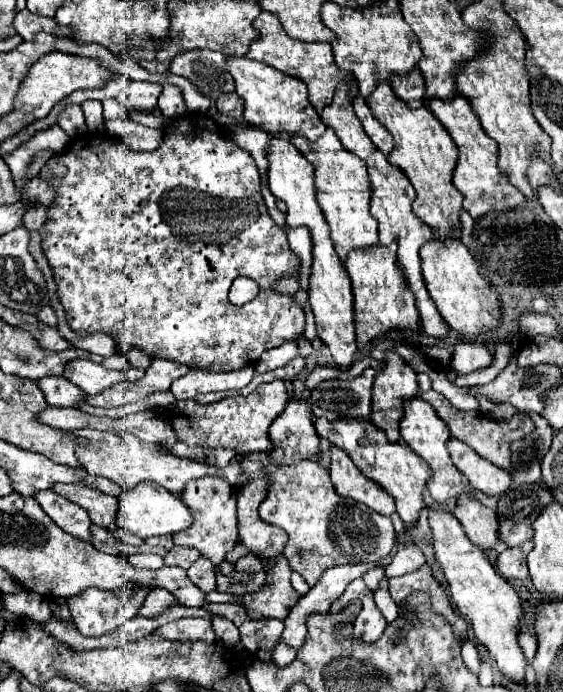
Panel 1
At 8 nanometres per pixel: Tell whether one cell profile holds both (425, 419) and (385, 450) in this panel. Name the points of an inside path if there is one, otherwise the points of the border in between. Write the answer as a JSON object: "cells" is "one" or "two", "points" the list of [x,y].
{"cells":"two","points":[[401,441],[408,444],[431,468],[431,478],[426,484],[428,496]]}

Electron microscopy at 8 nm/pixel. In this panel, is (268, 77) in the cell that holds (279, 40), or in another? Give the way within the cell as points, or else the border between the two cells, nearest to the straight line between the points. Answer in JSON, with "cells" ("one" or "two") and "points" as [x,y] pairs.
{"cells":"two","points":[[246,56],[258,62],[268,63],[268,66],[273,66],[280,70],[280,72],[284,72],[284,74],[299,78],[307,88]]}

